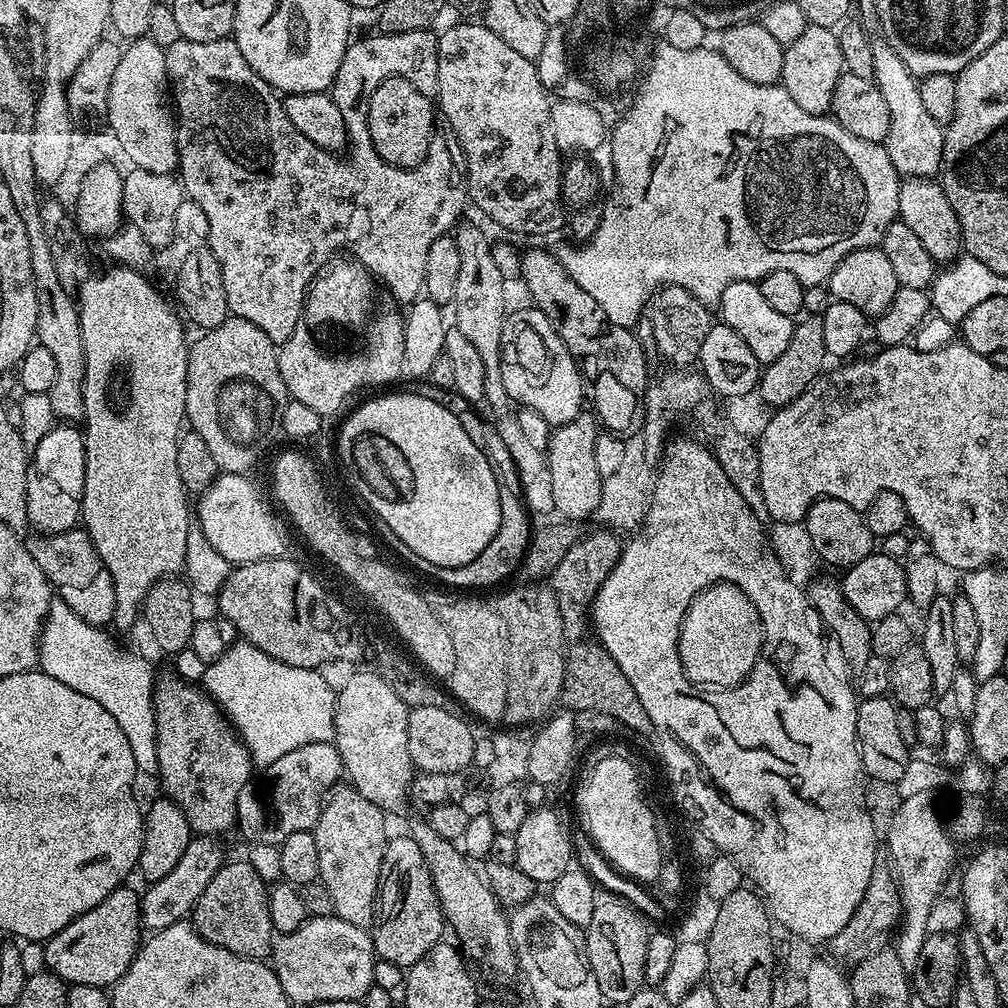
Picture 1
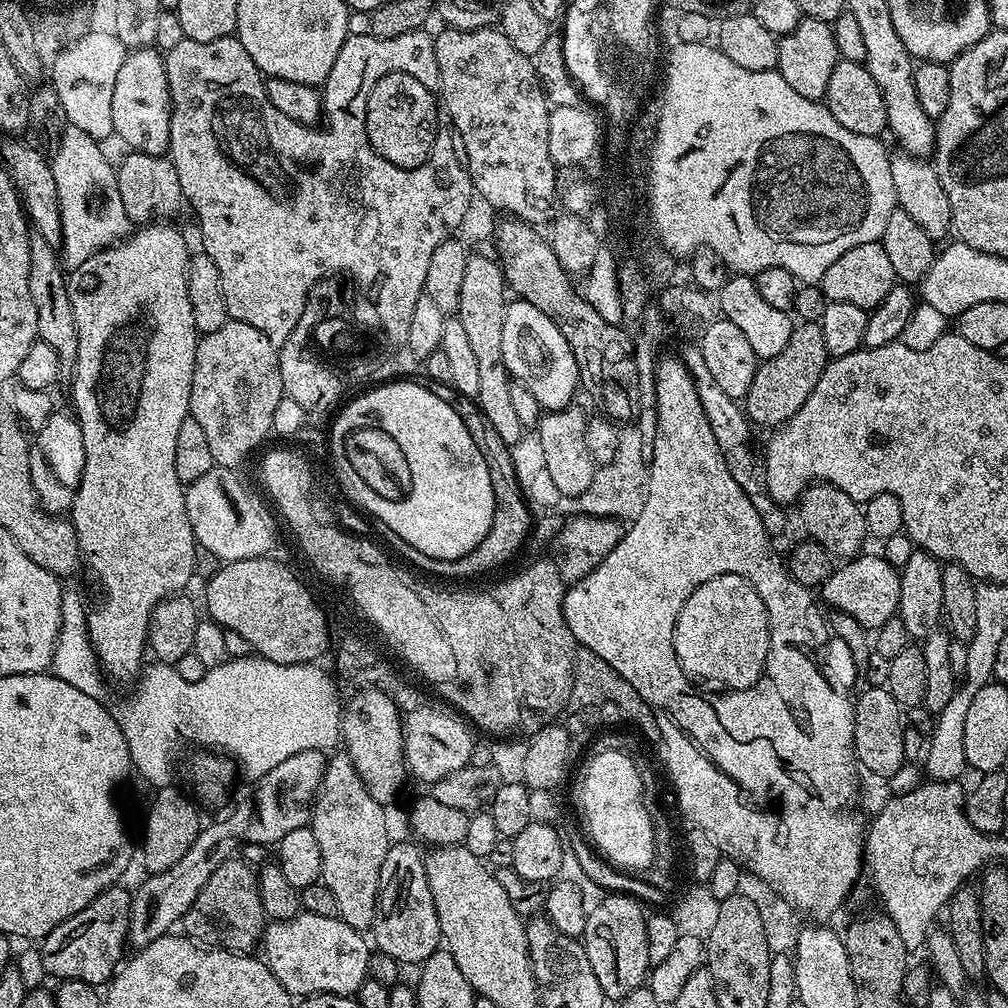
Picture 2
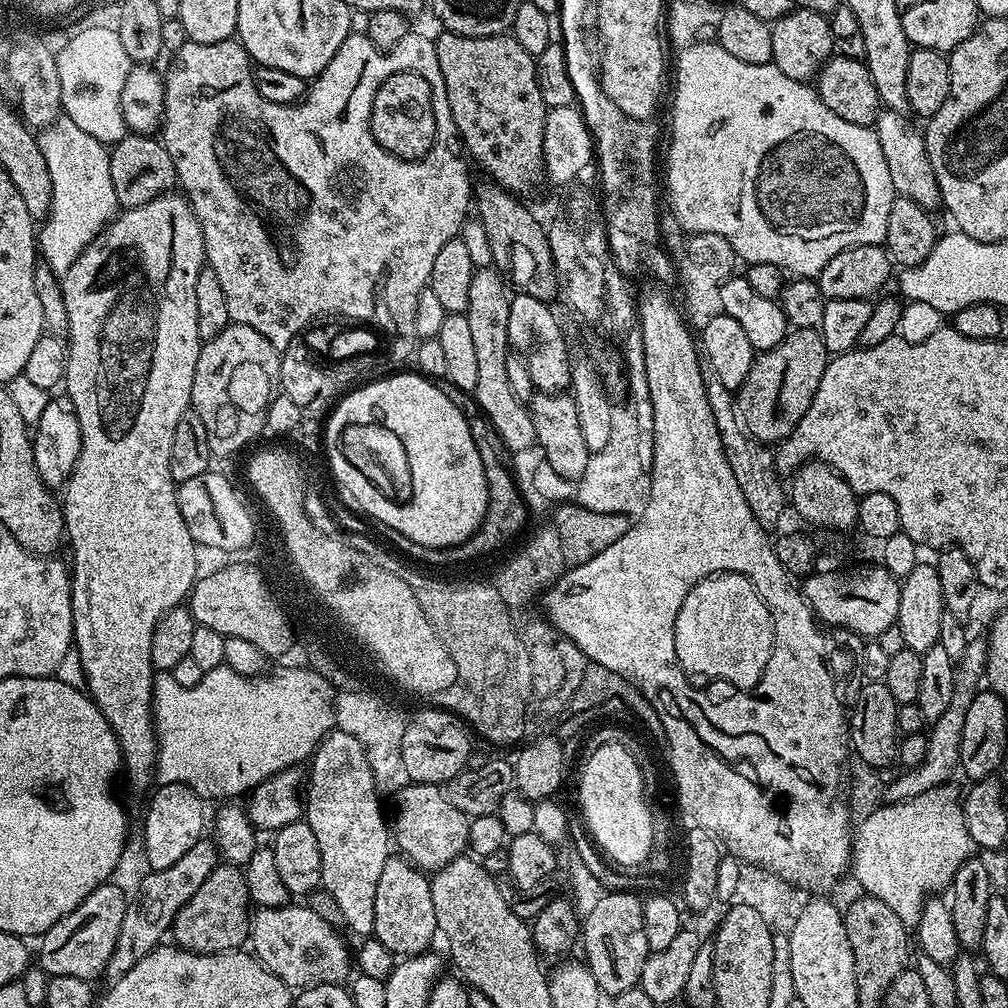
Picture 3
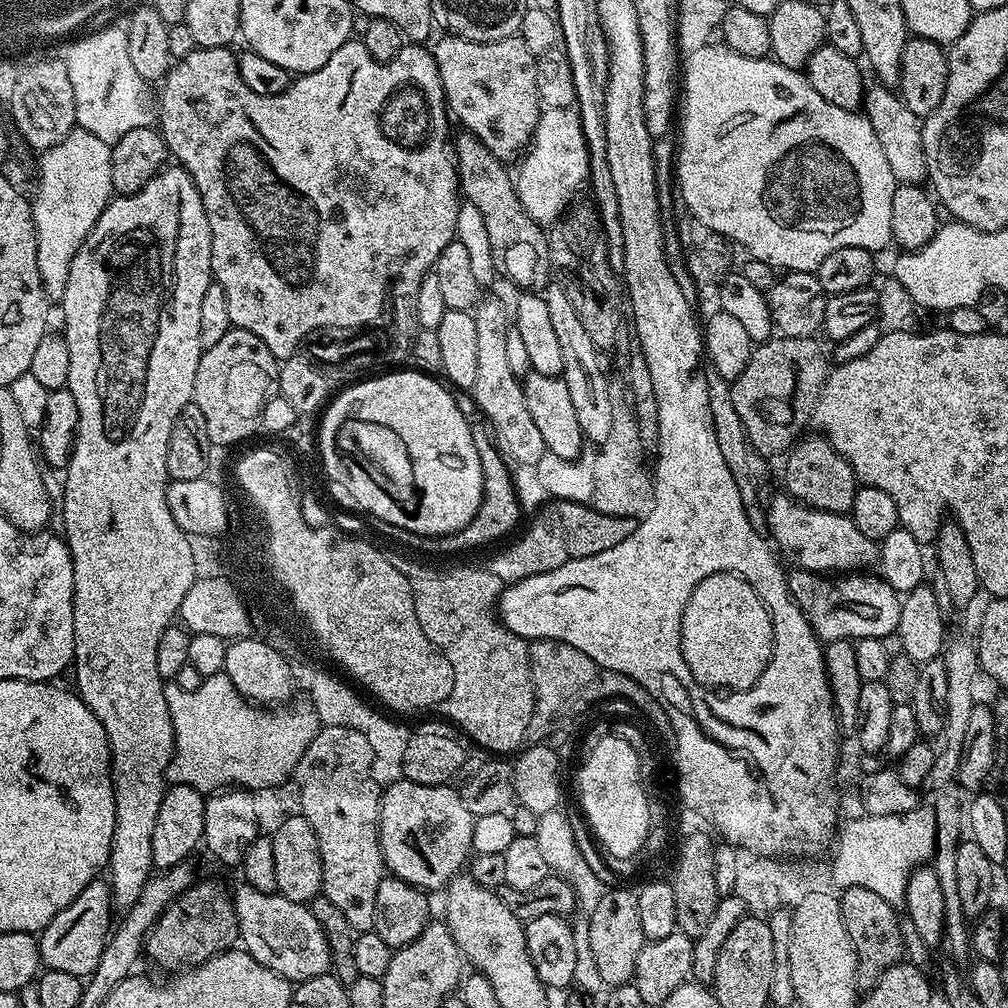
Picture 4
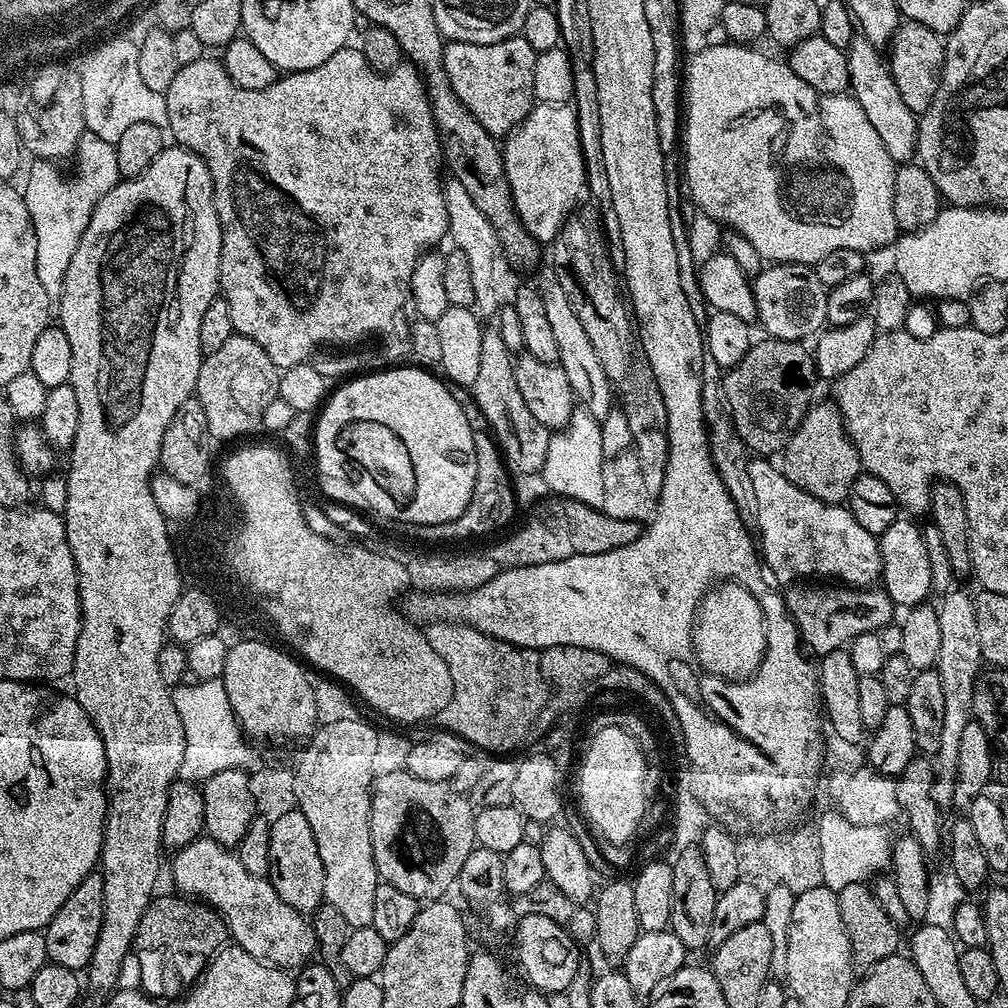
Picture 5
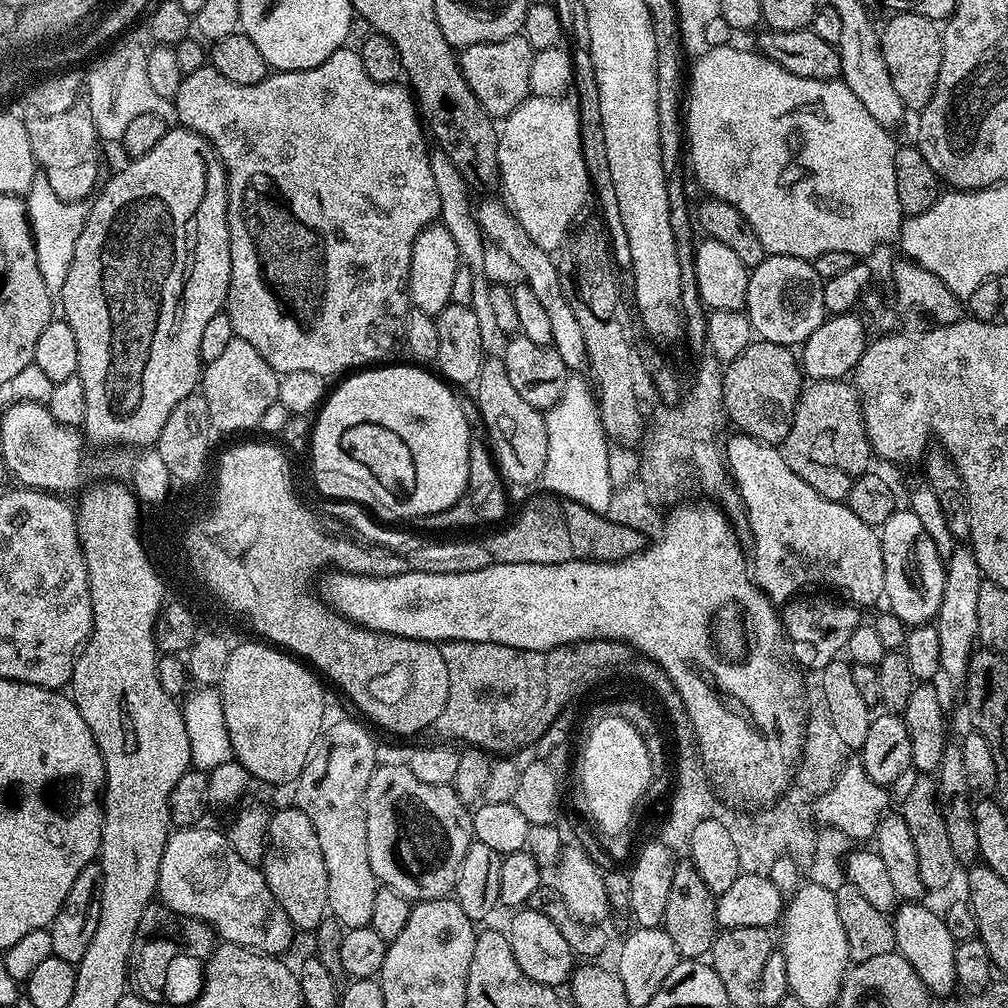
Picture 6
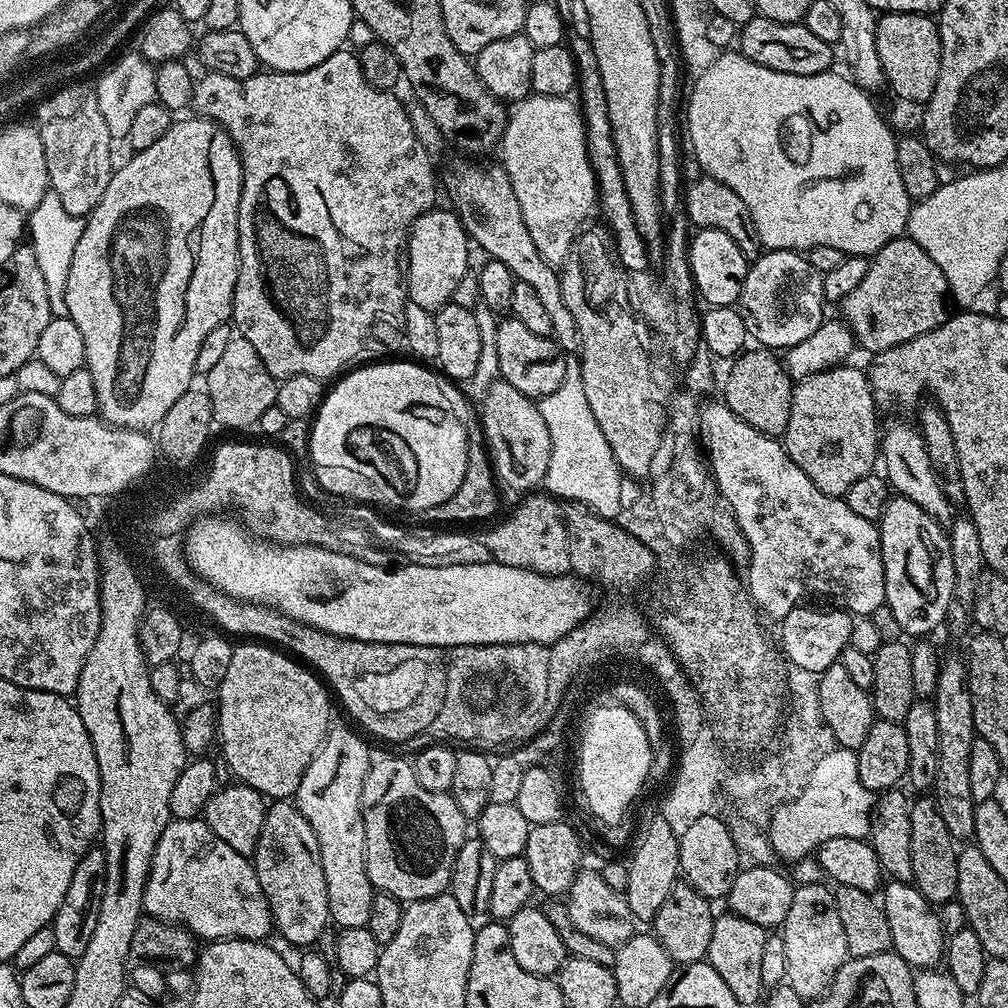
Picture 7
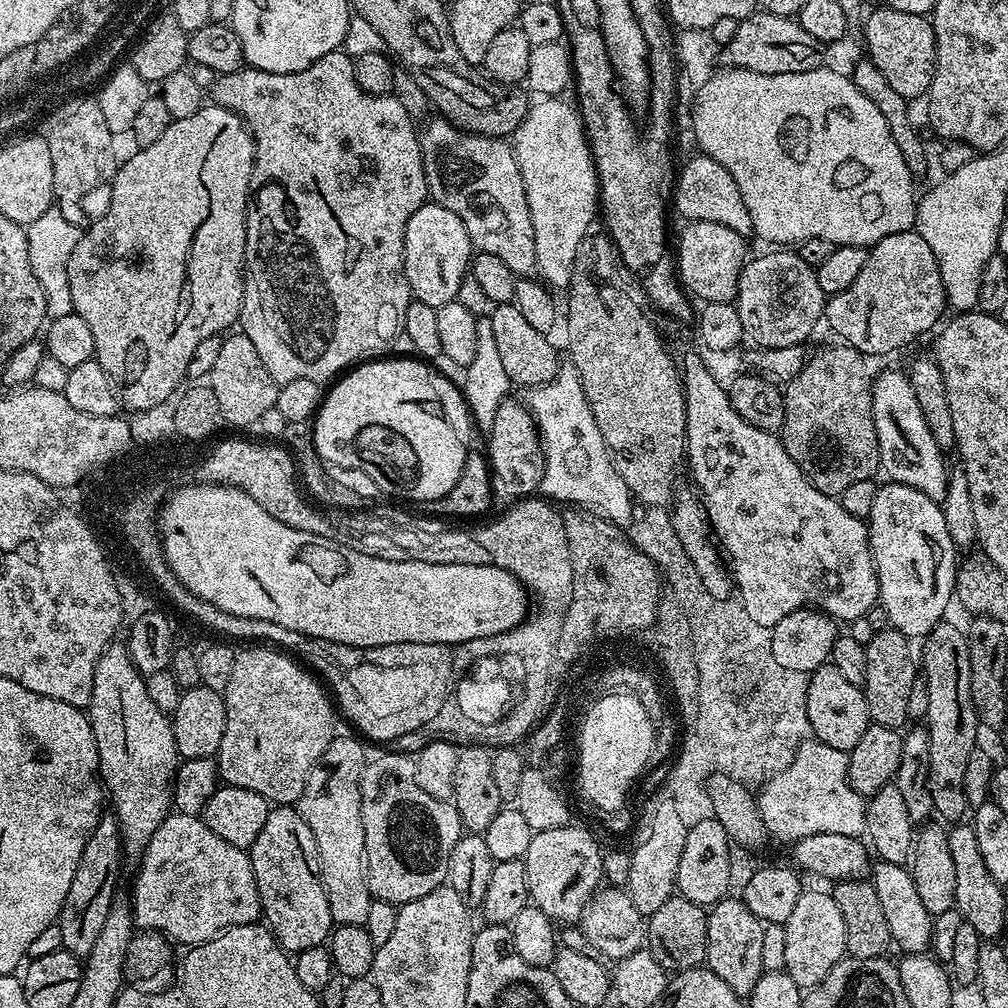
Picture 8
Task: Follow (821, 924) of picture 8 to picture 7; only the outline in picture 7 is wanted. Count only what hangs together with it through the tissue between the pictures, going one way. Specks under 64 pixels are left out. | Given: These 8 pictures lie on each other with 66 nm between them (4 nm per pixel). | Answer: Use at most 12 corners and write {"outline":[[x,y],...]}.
{"outline":[[799,885],[780,935],[805,1000],[849,957],[835,893]]}

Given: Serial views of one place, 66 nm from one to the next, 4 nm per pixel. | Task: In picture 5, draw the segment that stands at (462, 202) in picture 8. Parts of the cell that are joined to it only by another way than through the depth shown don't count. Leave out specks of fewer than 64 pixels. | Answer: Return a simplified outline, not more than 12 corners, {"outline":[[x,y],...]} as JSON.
{"outline":[[541,267],[534,287],[572,395],[593,421],[612,412],[602,370],[558,274]]}

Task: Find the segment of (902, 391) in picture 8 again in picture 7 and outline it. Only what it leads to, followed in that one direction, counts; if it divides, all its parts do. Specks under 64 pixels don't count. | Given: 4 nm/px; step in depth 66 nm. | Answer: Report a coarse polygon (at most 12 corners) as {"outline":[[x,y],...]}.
{"outline":[[912,424],[885,427],[891,491],[942,525],[954,519],[926,442]]}

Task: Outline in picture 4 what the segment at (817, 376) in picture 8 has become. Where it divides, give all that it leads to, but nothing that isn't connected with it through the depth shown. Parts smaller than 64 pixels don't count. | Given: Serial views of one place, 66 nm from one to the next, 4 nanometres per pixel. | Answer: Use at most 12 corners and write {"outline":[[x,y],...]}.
{"outline":[[819,434],[792,445],[784,488],[807,508],[851,513],[858,481]]}

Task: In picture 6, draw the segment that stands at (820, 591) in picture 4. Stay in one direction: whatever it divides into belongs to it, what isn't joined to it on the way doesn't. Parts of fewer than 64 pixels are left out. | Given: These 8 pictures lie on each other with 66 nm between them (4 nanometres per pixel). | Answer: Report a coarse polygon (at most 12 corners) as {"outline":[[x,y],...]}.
{"outline":[[805,595],[783,605],[784,632],[801,669],[847,649],[857,605]]}

